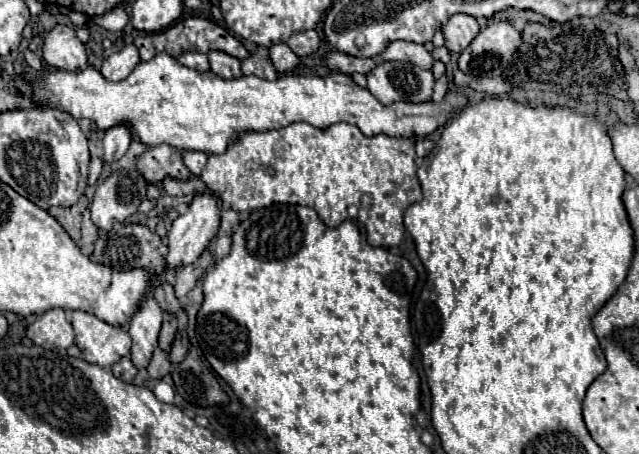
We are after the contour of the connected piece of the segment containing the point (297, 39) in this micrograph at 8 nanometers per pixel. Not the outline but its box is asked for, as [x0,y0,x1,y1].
[287,31,321,55]

